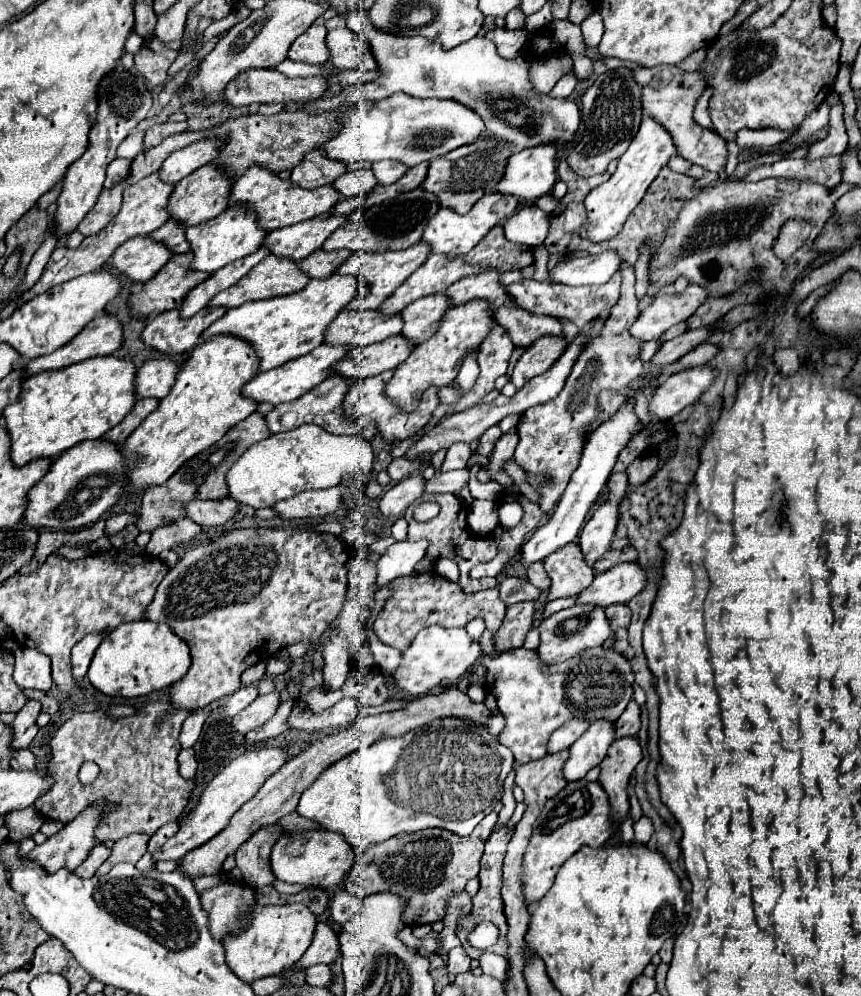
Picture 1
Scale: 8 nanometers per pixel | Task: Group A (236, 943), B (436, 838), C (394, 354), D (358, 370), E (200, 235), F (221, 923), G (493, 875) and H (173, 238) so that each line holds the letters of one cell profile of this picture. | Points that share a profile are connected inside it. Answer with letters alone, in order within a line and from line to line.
A
B
C D
E
F
G
H

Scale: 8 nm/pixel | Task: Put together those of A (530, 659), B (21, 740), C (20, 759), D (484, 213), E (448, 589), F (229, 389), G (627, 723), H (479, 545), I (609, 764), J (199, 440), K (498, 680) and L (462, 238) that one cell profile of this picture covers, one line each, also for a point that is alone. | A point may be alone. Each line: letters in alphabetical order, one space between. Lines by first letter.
A K
B
C
D L
E
F J
G
H
I

